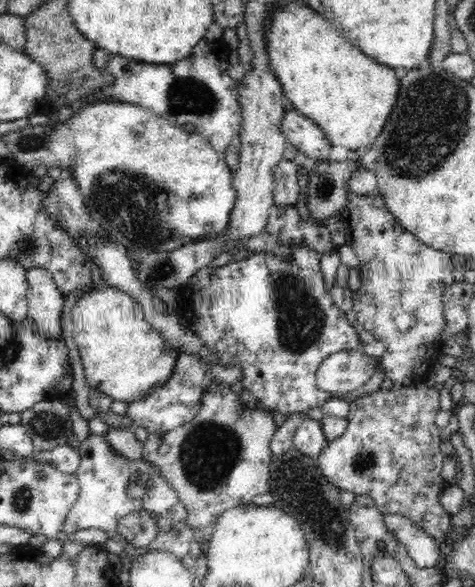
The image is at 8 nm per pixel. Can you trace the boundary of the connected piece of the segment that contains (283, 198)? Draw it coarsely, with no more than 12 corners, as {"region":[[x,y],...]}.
{"region":[[283,158],[273,173],[273,200],[295,206],[300,160]]}

